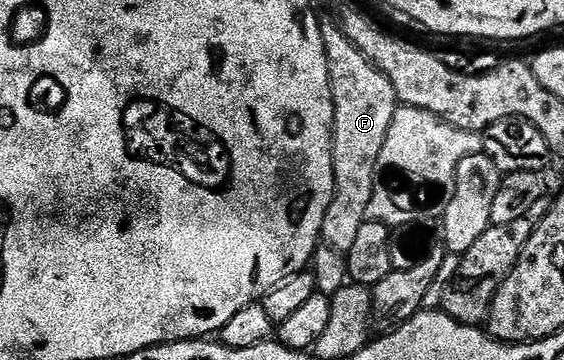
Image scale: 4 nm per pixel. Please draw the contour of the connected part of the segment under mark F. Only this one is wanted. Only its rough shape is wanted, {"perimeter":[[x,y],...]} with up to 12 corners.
{"perimeter":[[320,23],[337,184],[321,241],[348,255],[375,201],[399,102],[387,75]]}

